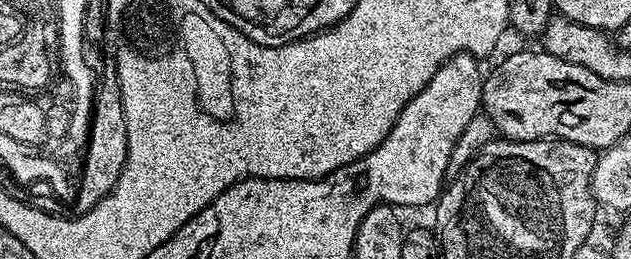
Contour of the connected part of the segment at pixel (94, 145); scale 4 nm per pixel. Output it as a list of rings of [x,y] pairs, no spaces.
[[[108,66],[104,78],[95,91],[94,106],[91,111],[90,137],[83,159],[83,173],[79,176],[78,192],[75,196],[73,213],[82,215],[92,210],[111,192],[122,173],[127,160],[127,122],[124,121],[122,91],[118,75]]]

